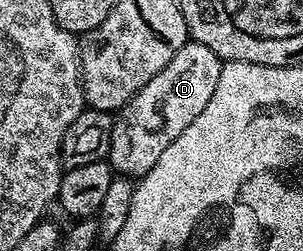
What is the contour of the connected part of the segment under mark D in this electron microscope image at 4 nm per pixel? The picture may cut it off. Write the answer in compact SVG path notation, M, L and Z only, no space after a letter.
M187 41L178 52L174 52L174 60L149 80L126 105L115 115L114 132L110 136L110 152L106 159L117 175L124 175L139 180L158 164L158 159L183 130L206 108L210 96L214 96L214 87L218 84L218 76L222 76L224 63L218 55L210 52L206 44Z

